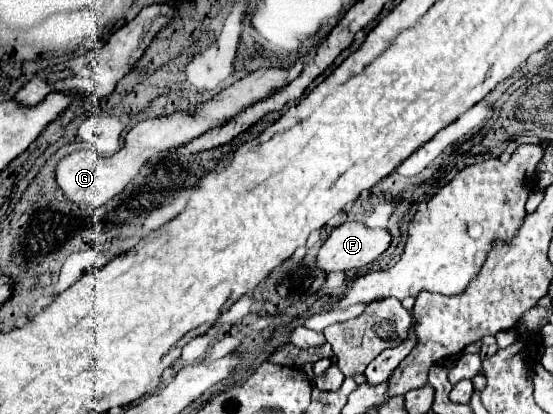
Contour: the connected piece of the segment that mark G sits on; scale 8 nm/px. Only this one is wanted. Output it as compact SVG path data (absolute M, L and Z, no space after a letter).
M302 59L298 63L284 63L282 67L258 69L254 73L246 75L244 79L236 81L232 87L224 89L212 101L206 101L204 105L196 107L194 113L178 111L178 113L172 113L172 115L166 115L166 117L140 121L138 125L134 125L128 131L124 147L118 153L114 153L112 157L100 157L94 151L76 151L76 153L64 157L58 163L58 167L56 167L56 183L58 183L58 187L64 193L64 197L70 203L88 205L92 209L98 209L108 199L118 195L138 175L140 167L152 155L176 149L180 145L192 141L194 137L200 137L204 131L208 131L208 127L218 127L218 123L226 123L228 119L232 119L232 115L236 115L236 111L240 111L248 103L258 103L260 99L268 97L272 91L280 89L284 83L290 83L292 79L296 79L296 75L304 67L304 63L306 63L306 59Z

